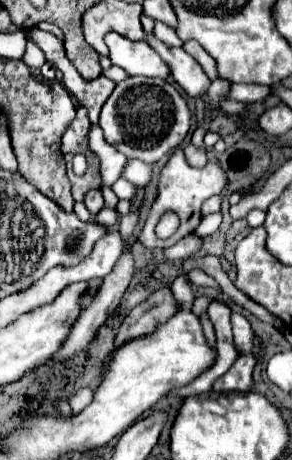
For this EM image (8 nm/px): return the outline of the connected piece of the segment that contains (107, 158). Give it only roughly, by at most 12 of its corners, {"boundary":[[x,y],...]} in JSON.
{"boundary":[[98,125],[90,149],[100,159],[102,185],[112,185],[128,159],[112,147]]}

